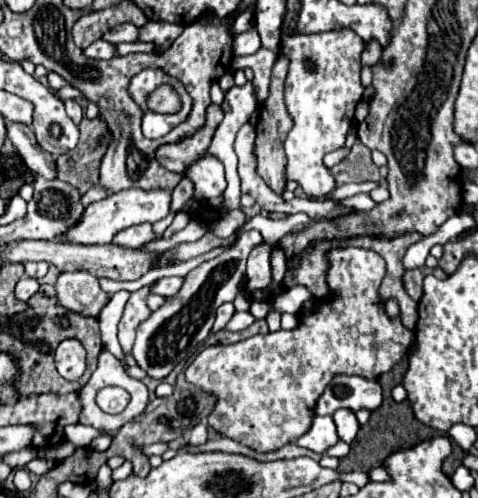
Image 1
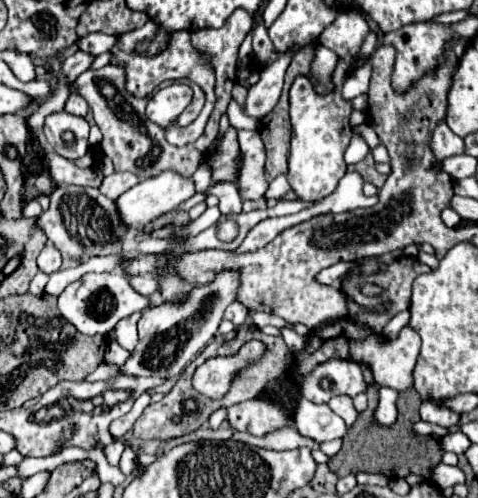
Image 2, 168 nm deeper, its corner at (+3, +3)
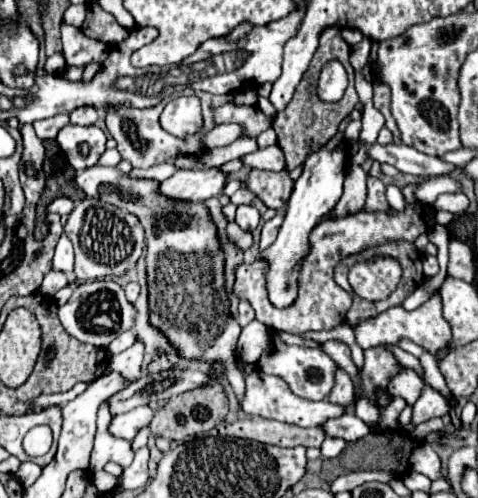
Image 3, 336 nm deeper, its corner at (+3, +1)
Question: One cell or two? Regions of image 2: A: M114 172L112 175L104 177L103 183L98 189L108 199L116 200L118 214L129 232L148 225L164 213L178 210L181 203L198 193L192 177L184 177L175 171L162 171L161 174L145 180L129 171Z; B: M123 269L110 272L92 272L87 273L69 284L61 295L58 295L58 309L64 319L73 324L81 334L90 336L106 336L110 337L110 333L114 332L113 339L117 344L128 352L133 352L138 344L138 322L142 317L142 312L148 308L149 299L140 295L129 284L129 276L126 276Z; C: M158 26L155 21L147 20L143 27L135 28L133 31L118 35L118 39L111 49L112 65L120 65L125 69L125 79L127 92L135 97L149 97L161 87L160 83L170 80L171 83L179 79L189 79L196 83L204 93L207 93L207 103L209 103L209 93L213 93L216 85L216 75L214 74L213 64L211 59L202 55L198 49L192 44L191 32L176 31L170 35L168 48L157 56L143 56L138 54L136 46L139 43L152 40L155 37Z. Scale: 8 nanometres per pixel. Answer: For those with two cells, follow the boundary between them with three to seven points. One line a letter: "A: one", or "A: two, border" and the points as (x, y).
A: two, border (142, 180), (125, 190), (115, 199)
B: two, border (141, 312), (137, 311), (123, 318), (116, 325), (114, 331)
C: one

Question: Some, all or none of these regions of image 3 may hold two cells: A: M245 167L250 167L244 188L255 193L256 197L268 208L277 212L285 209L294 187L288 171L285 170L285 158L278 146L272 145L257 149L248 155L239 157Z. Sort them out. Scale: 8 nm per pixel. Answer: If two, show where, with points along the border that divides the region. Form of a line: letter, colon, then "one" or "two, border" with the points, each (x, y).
A: two, border (250, 168), (255, 167), (275, 171), (284, 170)

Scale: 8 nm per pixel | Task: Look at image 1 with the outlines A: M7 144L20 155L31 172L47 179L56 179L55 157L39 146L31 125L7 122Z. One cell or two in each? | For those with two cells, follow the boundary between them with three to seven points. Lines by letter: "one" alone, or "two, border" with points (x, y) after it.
A: one

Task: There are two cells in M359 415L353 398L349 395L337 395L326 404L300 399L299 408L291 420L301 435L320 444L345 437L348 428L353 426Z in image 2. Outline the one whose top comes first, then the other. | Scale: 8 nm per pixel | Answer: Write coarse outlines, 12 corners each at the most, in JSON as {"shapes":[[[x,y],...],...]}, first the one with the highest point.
{"shapes":[[[349,395],[332,397],[326,405],[348,428],[360,415]],[[305,398],[291,420],[319,444],[342,439],[345,420]]]}

